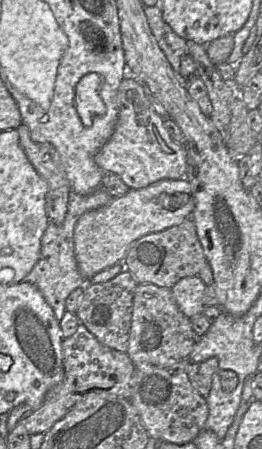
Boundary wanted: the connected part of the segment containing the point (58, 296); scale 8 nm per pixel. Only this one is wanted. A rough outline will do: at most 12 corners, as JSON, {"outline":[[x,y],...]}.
{"outline":[[103,185],[71,191],[63,222],[50,221],[23,281],[39,289],[58,322],[87,281],[75,257],[81,215],[109,204]]}

